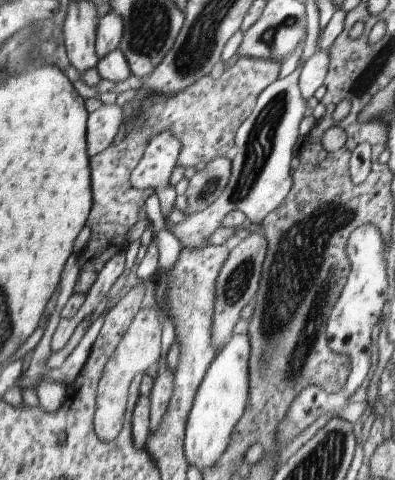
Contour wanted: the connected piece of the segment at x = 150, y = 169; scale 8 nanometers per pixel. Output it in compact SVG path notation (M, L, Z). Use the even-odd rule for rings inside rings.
M163 130L155 134L143 148L143 156L133 168L129 183L136 190L153 190L163 217L173 210L174 186L167 184L179 154L179 138Z

